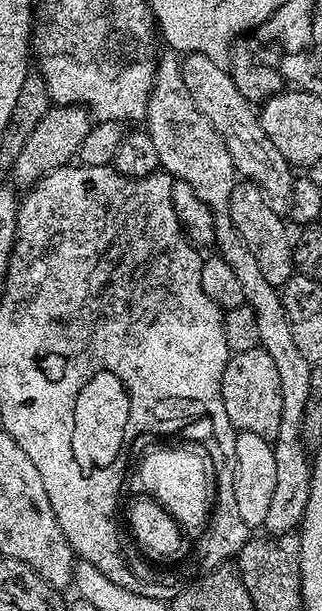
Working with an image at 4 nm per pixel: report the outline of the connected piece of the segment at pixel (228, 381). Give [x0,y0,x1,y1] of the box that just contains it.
[222,347,284,439]

